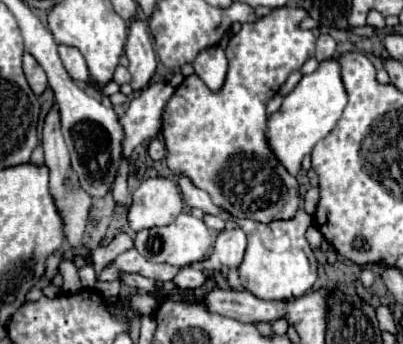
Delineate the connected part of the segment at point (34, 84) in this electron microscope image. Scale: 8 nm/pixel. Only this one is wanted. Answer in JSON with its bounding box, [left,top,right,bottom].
[24,51,48,95]

